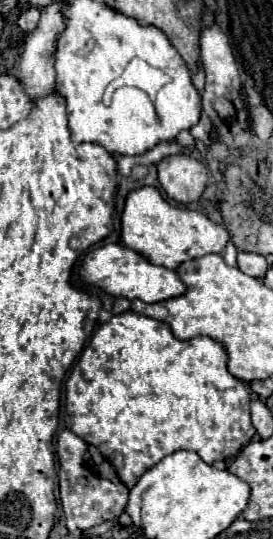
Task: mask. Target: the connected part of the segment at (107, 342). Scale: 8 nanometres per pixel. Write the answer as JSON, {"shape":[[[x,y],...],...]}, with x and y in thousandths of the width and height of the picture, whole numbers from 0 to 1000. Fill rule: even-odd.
{"shape":[[[465,575],[451,583],[421,583],[399,597],[385,597],[355,609],[355,616],[341,620],[333,635],[304,649],[282,679],[267,683],[267,690],[253,694],[245,712],[238,712],[238,761],[253,768],[245,794],[260,801],[275,801],[297,816],[311,816],[319,824],[341,824],[414,861],[443,894],[465,905],[487,905],[509,894],[509,883],[524,883],[524,876],[538,876],[538,868],[560,868],[568,861],[582,861],[582,853],[597,853],[597,846],[619,846],[626,839],[648,839],[648,835],[714,835],[758,861],[861,846],[934,809],[934,794],[919,787],[919,768],[912,768],[912,746],[919,746],[919,738],[912,738],[905,716],[875,701],[846,698],[846,690],[832,686],[832,649],[817,646],[817,638],[802,638],[795,631],[780,631],[766,623],[722,623],[685,635],[648,631],[634,623],[619,601],[524,586],[524,583],[502,583],[502,579],[480,579],[480,575]]]}

